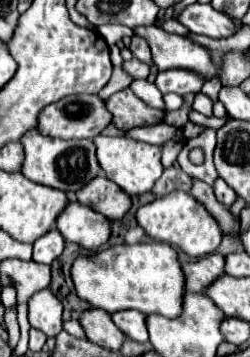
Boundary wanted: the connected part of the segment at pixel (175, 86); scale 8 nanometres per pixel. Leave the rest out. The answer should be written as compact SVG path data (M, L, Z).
M168 69L166 73L158 73L156 87L166 93L198 93L202 89L204 81L198 77L198 73L190 73L190 69Z

